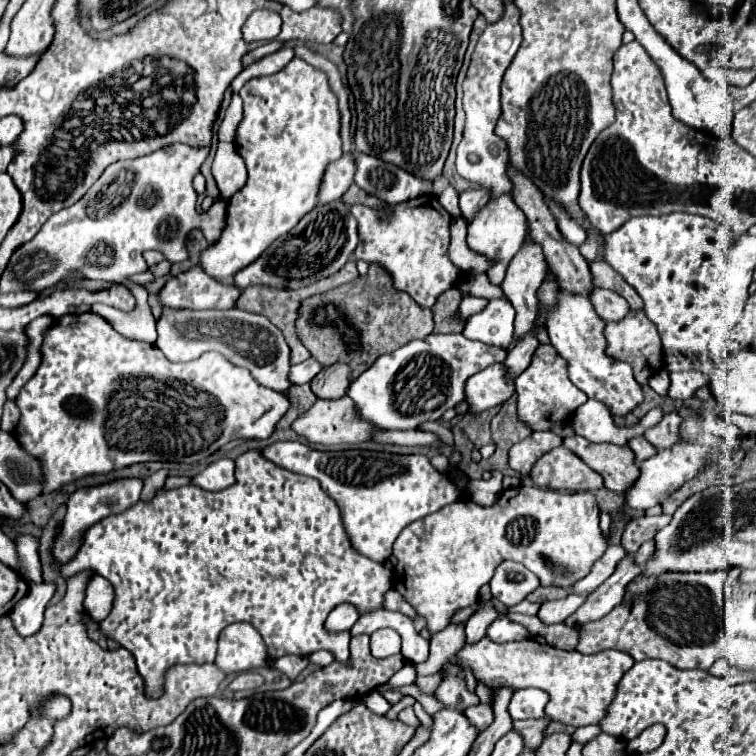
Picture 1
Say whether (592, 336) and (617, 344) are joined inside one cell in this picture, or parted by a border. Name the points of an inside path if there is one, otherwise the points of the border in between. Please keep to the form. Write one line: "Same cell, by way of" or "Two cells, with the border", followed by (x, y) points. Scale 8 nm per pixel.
Two cells, with the border (606, 323), (603, 333), (607, 340), (607, 355), (617, 361), (630, 364), (636, 382), (642, 387)

